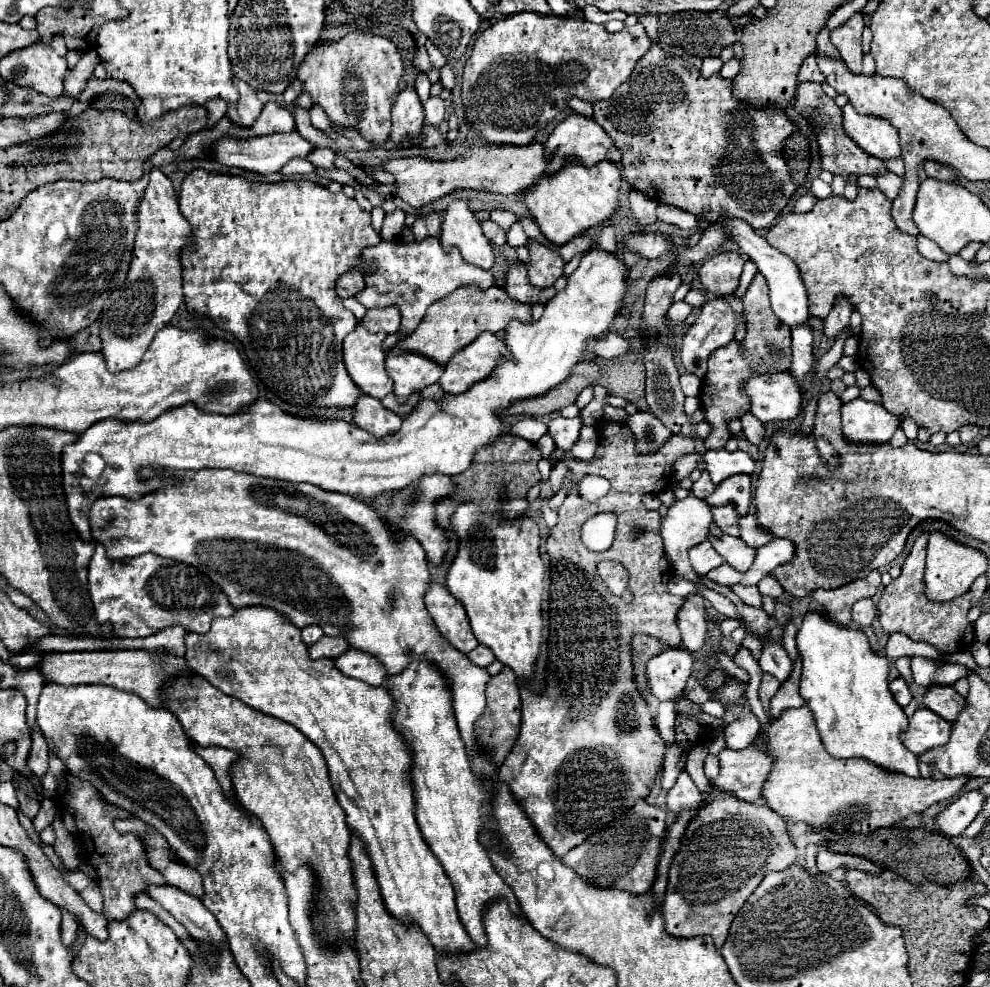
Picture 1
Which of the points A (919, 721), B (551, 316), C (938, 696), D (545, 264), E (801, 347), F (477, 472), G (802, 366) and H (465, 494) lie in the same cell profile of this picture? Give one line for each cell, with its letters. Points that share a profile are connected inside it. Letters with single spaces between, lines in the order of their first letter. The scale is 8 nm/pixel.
A
B
C
D
E G
F H

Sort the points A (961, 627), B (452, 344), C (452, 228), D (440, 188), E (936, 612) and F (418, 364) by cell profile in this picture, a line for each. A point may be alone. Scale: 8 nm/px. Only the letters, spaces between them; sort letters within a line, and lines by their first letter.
A E
B
C
D
F

